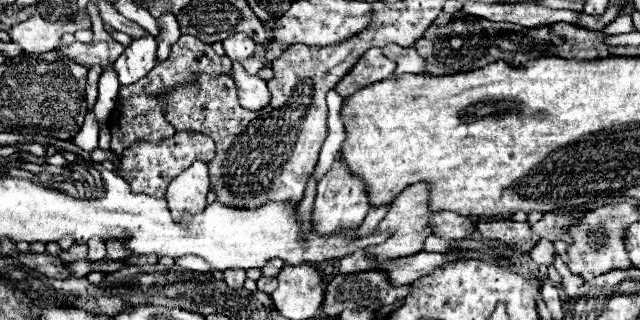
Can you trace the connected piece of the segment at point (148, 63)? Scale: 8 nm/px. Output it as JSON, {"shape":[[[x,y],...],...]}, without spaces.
{"shape":[[[152,34],[132,38],[130,46],[114,62],[114,70],[120,78],[120,84],[132,84],[146,76],[156,66],[156,48],[158,42]]]}

